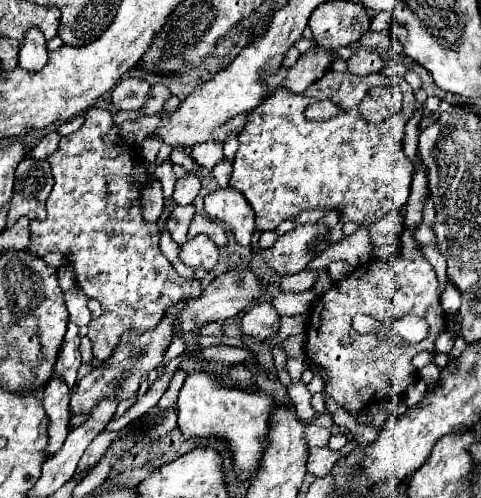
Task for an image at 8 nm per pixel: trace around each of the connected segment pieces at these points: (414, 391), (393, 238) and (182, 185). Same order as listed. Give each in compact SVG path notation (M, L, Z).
M415 380L415 382L407 388L407 406L415 406L415 404L423 398L425 390L427 390L427 384L425 384L423 380Z
M387 214L385 218L377 220L373 226L369 226L371 242L373 246L391 246L397 244L397 238L403 234L403 214Z
M187 174L187 176L183 176L183 178L177 180L177 184L175 184L175 192L173 192L173 198L175 198L175 202L181 204L181 206L191 204L191 202L195 200L199 188L201 188L199 178L197 178L195 174Z

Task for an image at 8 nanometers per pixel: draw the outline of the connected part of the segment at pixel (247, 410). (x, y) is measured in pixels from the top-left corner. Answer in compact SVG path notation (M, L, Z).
M199 370L185 378L185 384L179 392L179 428L185 438L221 438L229 444L235 460L235 472L239 480L253 478L259 468L261 452L265 448L265 438L269 432L269 412L273 398L267 394L247 394L241 388L221 384L215 374Z

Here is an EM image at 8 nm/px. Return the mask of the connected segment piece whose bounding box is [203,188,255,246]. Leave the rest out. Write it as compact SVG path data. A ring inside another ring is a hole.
M219 188L205 194L205 212L211 218L223 220L235 234L237 244L249 246L255 230L255 214L245 196L233 188Z

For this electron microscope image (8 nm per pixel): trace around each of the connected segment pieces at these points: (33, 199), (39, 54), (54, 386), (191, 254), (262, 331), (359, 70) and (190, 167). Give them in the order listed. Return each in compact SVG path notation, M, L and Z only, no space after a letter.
M23 158L21 164L15 170L15 190L13 190L13 200L11 200L11 208L9 208L9 216L7 216L7 226L13 226L21 216L27 218L45 218L45 200L51 192L53 186L53 174L47 168L47 160L39 160L39 158Z
M35 28L25 30L19 50L19 66L25 70L41 70L47 62L47 46L41 32Z
M53 374L43 386L43 406L51 420L47 456L53 456L65 442L69 426L69 386L61 376Z
M197 234L179 246L179 258L191 268L205 268L211 272L217 266L219 250L207 234Z
M265 300L255 302L245 314L243 314L243 332L247 336L255 336L257 340L267 340L279 330L279 312L273 304L267 304Z
M361 46L351 58L349 58L349 72L351 74L371 74L371 72L379 72L383 66L379 54L371 48Z
M180 146L172 149L170 159L173 164L183 166L189 173L196 173L197 171L197 166L192 162L191 157L186 155L184 149Z

